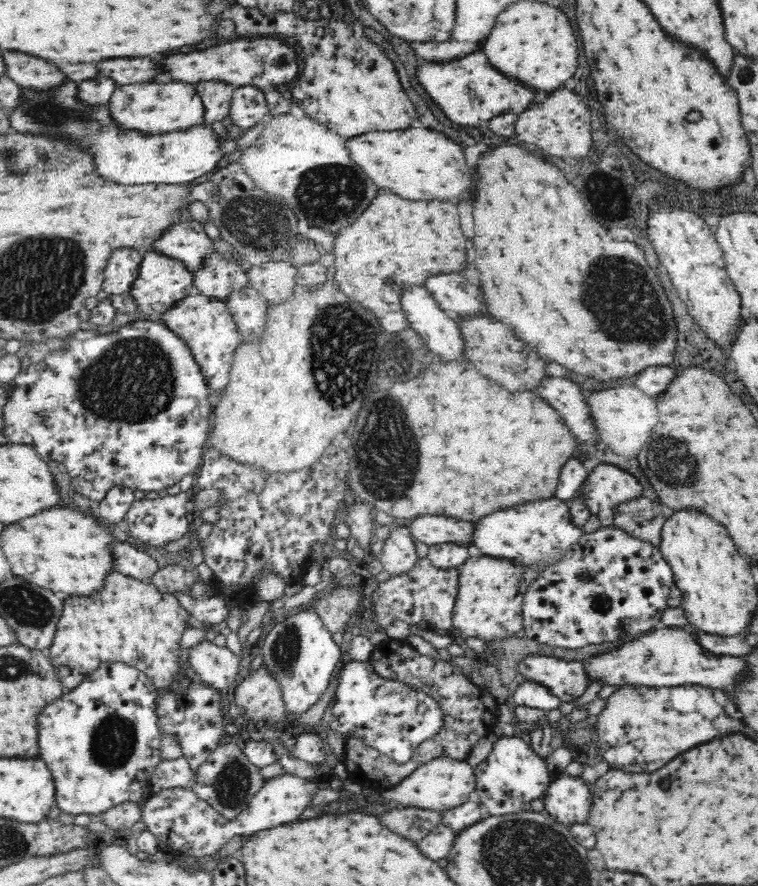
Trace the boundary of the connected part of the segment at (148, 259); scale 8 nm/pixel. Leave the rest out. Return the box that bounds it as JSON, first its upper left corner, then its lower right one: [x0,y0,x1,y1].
[130,250,197,318]

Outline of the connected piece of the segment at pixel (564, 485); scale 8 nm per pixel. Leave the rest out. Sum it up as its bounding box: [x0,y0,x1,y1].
[555,455,590,502]

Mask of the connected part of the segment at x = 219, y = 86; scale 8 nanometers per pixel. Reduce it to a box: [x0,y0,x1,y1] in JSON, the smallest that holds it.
[195,80,235,124]

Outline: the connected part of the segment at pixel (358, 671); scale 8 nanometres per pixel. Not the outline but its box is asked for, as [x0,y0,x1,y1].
[318,660,445,763]

